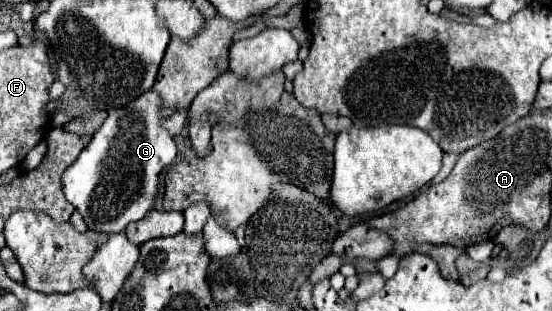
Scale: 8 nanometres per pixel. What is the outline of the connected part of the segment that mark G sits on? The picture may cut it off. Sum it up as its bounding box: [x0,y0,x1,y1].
[61,91,177,233]

